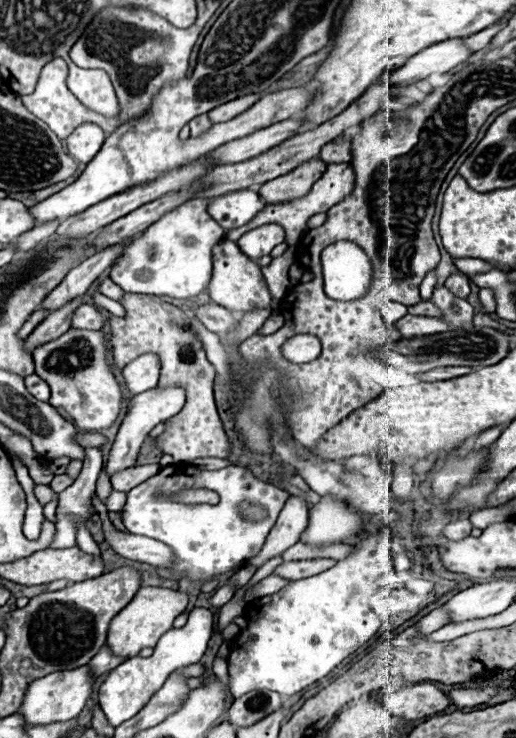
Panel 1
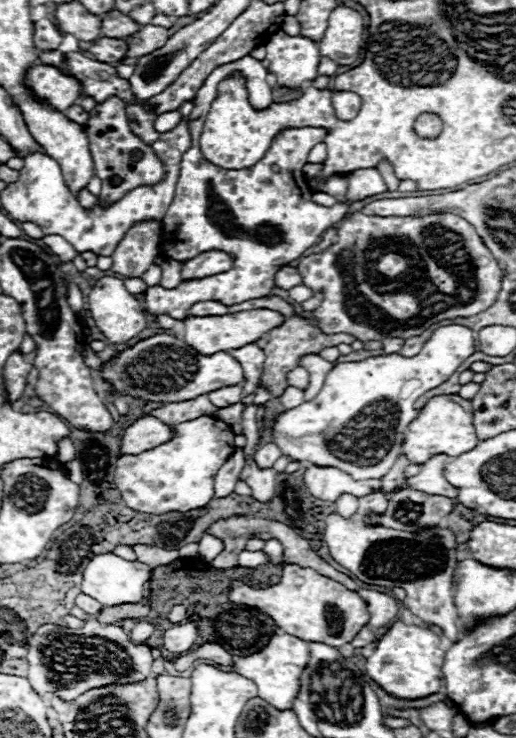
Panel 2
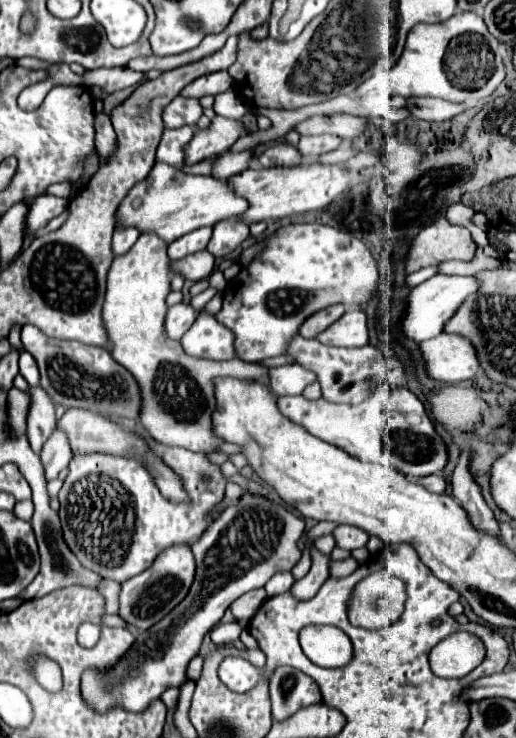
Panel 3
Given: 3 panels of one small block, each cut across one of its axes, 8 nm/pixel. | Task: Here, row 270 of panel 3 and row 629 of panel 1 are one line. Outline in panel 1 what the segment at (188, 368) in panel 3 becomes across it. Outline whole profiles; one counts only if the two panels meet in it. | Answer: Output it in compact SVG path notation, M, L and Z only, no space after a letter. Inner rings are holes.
M142 586L134 600L110 622L108 630L108 648L114 656L120 658L134 658L140 650L152 648L162 634L166 634L172 628L172 622L176 616L180 616L186 610L188 596L176 590L168 588L154 588L154 586Z

